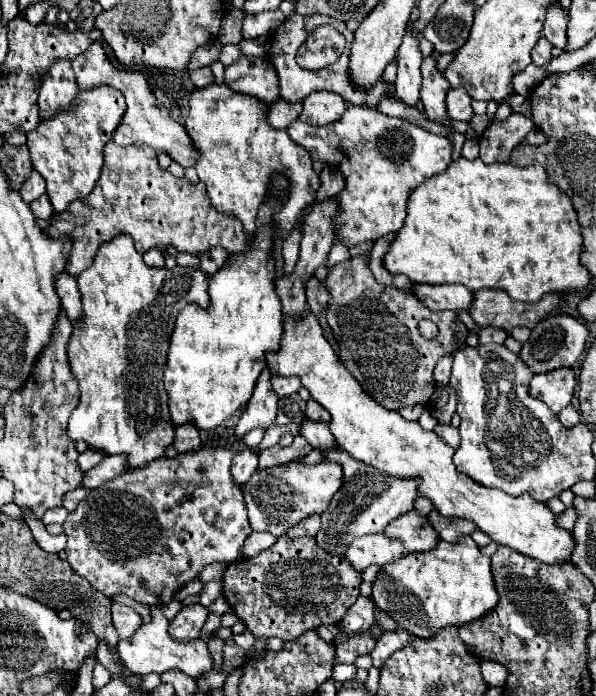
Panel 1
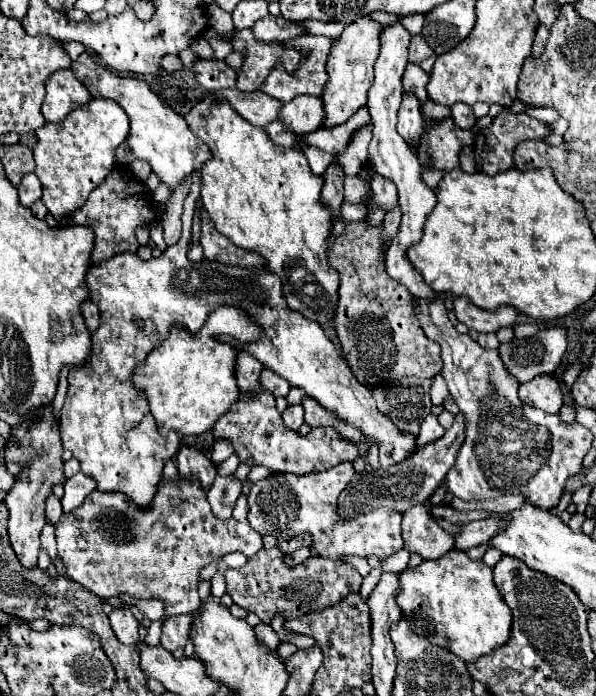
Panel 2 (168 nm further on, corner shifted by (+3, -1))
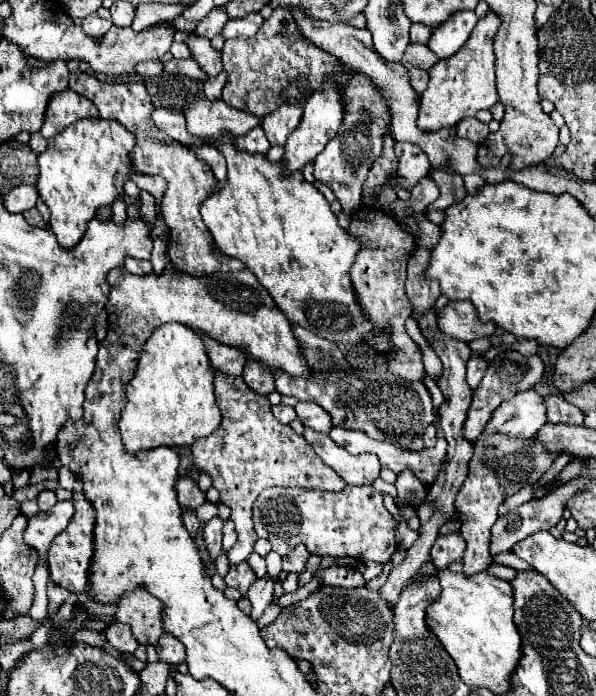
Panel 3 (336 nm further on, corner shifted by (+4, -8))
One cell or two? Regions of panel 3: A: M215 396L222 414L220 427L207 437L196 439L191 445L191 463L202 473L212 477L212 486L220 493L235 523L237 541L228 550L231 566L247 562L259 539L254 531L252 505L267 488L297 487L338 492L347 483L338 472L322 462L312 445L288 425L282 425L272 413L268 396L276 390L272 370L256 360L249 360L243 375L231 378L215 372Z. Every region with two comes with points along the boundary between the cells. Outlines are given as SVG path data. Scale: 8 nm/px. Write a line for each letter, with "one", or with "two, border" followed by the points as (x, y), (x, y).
A: two, border (241, 375), (241, 378), (253, 390), (267, 396)

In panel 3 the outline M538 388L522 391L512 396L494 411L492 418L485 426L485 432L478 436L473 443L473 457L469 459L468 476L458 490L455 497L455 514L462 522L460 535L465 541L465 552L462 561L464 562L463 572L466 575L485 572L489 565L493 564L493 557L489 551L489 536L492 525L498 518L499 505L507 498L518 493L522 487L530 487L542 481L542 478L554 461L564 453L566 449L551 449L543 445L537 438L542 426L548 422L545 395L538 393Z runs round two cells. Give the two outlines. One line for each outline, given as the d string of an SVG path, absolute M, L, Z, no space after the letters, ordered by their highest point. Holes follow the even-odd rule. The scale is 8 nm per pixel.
M538 388L522 391L512 396L494 411L492 418L485 426L485 432L499 431L500 434L515 436L534 436L548 422L545 395L538 393Z
M499 431L483 432L473 443L473 457L469 459L468 476L458 490L455 497L455 514L462 522L460 535L465 541L465 552L462 561L464 562L463 572L466 575L485 572L489 565L493 564L493 557L489 551L489 536L491 535L492 525L498 518L499 505L507 498L518 493L522 487L530 487L542 481L542 478L554 461L564 453L566 449L551 449L543 445L537 435L534 436L515 436L500 434Z

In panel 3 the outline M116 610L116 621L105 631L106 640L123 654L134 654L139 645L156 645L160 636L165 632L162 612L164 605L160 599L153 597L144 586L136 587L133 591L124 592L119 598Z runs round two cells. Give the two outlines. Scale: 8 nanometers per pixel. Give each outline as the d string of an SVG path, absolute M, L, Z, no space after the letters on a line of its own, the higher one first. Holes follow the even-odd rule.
M144 586L124 592L117 603L117 621L129 625L139 645L156 645L165 632L162 612L164 605Z
M117 620L107 627L105 636L111 647L115 647L123 654L134 654L139 646L131 627Z

